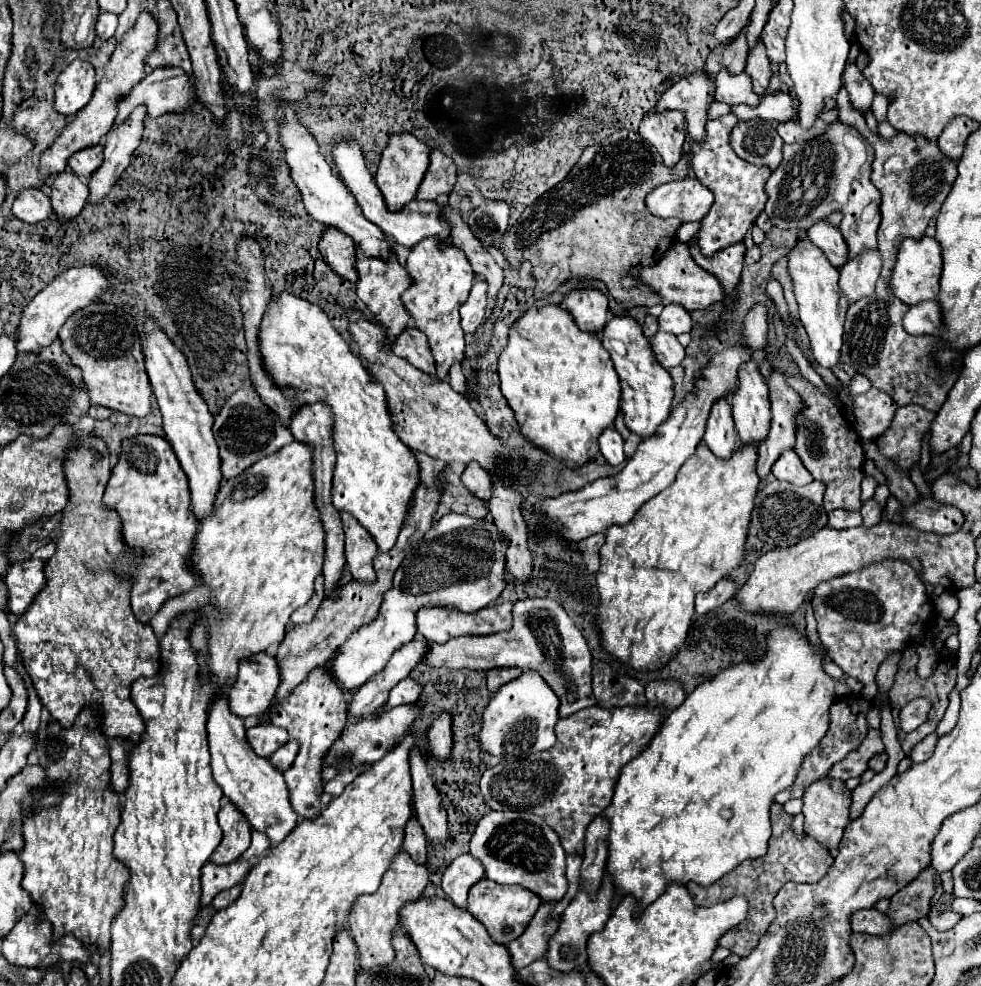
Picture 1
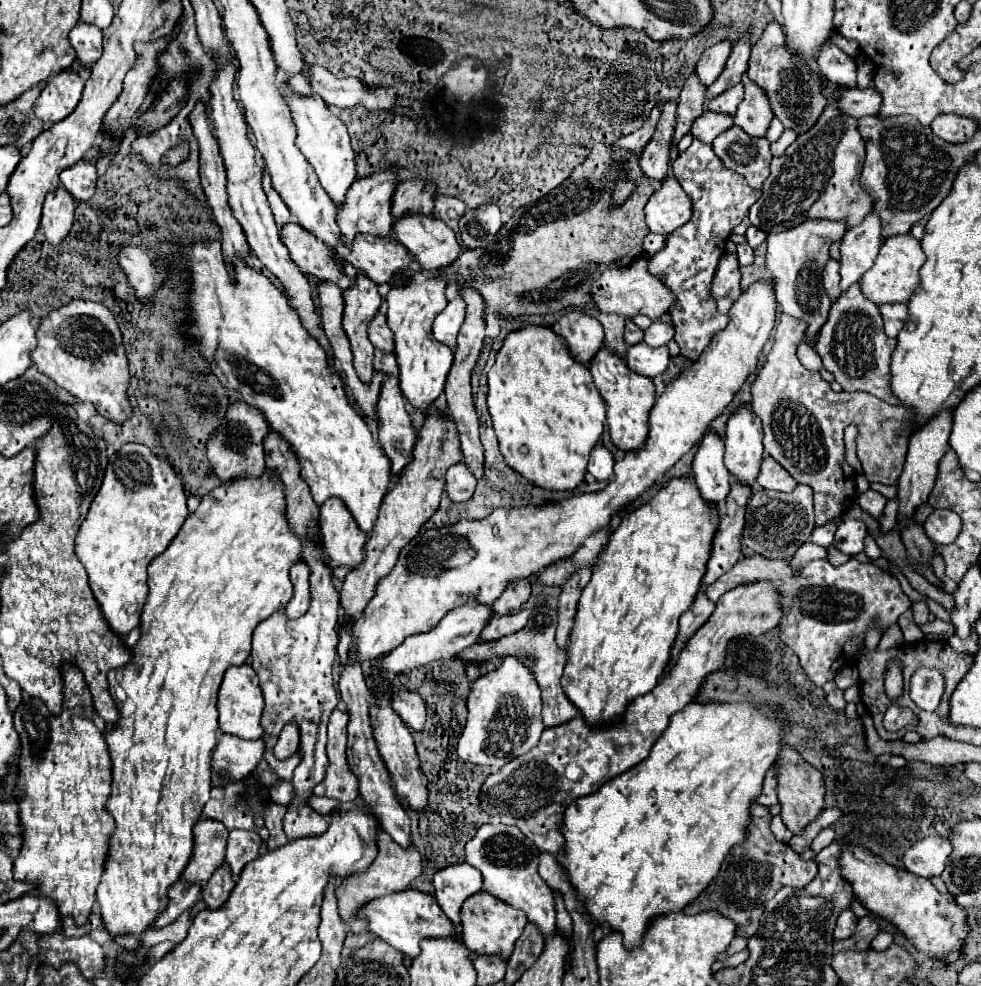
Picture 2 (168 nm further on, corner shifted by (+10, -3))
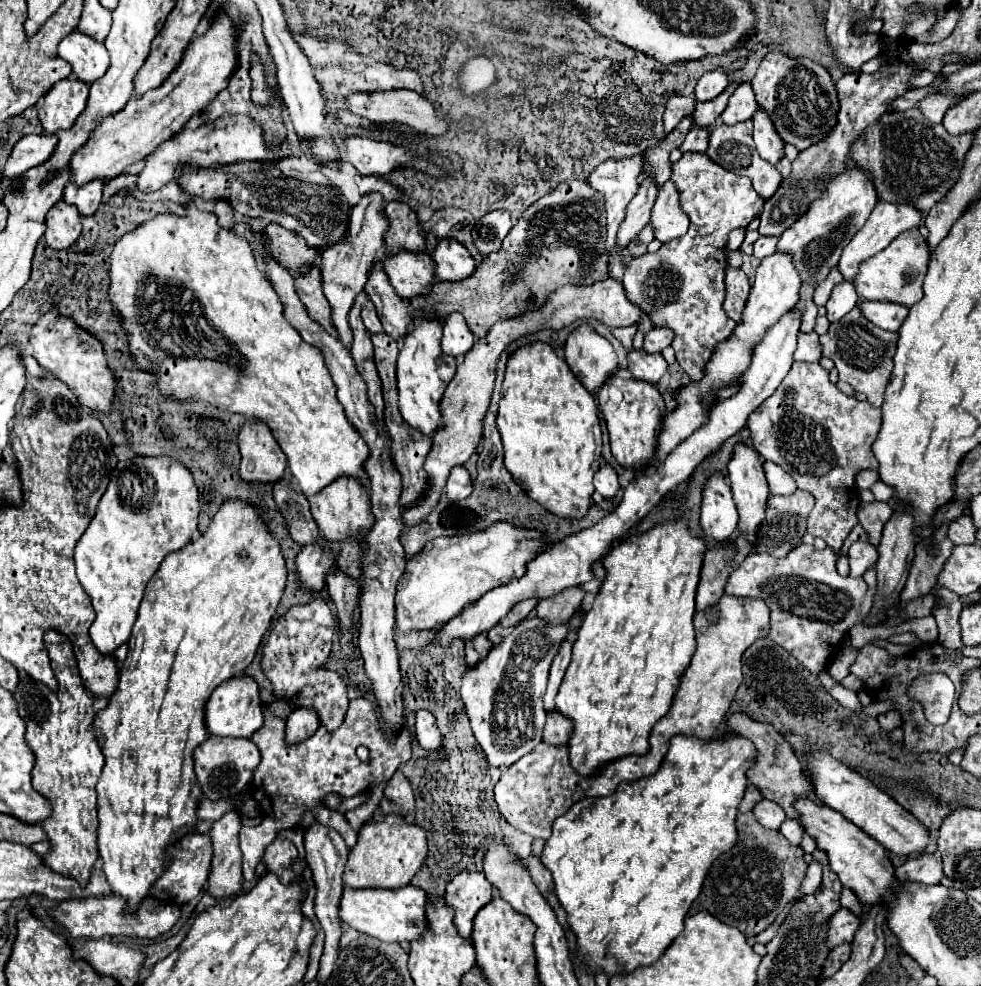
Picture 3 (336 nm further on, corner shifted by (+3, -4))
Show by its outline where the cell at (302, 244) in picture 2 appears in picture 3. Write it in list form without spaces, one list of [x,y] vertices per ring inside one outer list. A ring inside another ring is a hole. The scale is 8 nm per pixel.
[[[270,223],[262,231],[272,255],[294,273],[306,271],[306,263],[314,263],[320,255],[320,251],[314,251],[314,247],[306,247],[306,241],[300,235],[294,235],[278,223]]]

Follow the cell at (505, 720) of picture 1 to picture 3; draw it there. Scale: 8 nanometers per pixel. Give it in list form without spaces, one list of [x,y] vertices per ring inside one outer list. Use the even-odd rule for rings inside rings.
[[[538,617],[524,619],[502,639],[500,645],[492,647],[484,661],[466,671],[460,691],[462,701],[466,705],[474,737],[492,767],[510,767],[542,741],[542,727],[546,721],[542,697],[546,693],[552,659],[566,635],[566,623],[548,627],[548,623]]]

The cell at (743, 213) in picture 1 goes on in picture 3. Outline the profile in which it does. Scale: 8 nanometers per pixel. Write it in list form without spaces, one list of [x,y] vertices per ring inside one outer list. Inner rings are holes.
[[[684,153],[684,157],[672,165],[672,181],[680,191],[682,209],[690,217],[690,229],[680,239],[664,243],[656,253],[646,253],[642,257],[636,257],[628,265],[622,283],[628,299],[638,307],[642,307],[642,311],[654,321],[656,327],[670,327],[676,333],[672,343],[676,359],[682,365],[682,369],[690,375],[690,379],[698,381],[704,375],[704,365],[708,363],[714,347],[722,339],[728,339],[736,327],[736,323],[722,309],[726,295],[724,271],[728,267],[726,261],[728,235],[730,231],[746,227],[754,217],[758,217],[764,199],[754,191],[750,179],[726,171],[712,159],[706,159],[706,153]]]

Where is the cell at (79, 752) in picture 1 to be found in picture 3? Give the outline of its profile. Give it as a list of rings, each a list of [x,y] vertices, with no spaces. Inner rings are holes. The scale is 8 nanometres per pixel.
[[[48,631],[46,633],[46,645],[48,645],[48,653],[52,659],[52,671],[58,679],[58,693],[52,693],[46,685],[32,681],[28,675],[20,673],[20,683],[18,689],[14,693],[14,699],[18,703],[18,713],[20,717],[26,721],[26,743],[30,745],[30,749],[36,755],[36,765],[32,769],[32,787],[50,801],[52,805],[52,815],[48,819],[42,821],[42,829],[48,835],[48,843],[50,843],[50,851],[42,857],[44,865],[50,867],[52,871],[72,877],[78,881],[80,887],[86,887],[86,883],[90,881],[92,869],[96,867],[100,855],[98,855],[98,793],[96,793],[96,783],[100,779],[102,773],[102,749],[100,743],[94,735],[94,709],[92,709],[92,695],[86,691],[80,671],[78,671],[78,663],[72,651],[72,643],[68,641],[68,637],[64,637],[62,633],[56,631]]]

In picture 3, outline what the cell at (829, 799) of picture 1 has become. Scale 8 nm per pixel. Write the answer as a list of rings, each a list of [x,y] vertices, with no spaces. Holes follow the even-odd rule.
[[[734,713],[728,723],[726,729],[730,731],[738,731],[740,735],[744,735],[746,739],[750,739],[756,745],[758,757],[756,757],[756,765],[748,771],[748,779],[750,783],[758,785],[762,789],[762,795],[770,801],[776,801],[784,807],[788,819],[798,819],[798,811],[794,809],[794,803],[802,797],[808,797],[814,793],[812,781],[800,761],[800,757],[796,755],[796,751],[792,749],[792,745],[768,723],[760,723],[760,721],[752,721],[748,719],[748,715],[742,713]]]

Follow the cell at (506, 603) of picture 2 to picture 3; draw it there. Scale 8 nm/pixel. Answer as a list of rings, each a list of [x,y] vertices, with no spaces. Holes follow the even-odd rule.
[[[526,599],[526,601],[522,601],[522,603],[516,603],[516,605],[510,609],[510,613],[500,621],[500,625],[502,625],[502,627],[514,627],[514,625],[518,625],[520,621],[524,621],[524,619],[536,609],[536,605],[538,605],[536,599]]]

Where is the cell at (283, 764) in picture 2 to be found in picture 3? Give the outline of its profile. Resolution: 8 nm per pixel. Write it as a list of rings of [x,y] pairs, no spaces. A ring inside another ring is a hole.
[[[352,699],[350,707],[346,711],[344,723],[338,727],[338,731],[328,733],[324,727],[318,727],[318,731],[298,745],[286,745],[284,741],[284,719],[276,719],[264,709],[264,727],[258,729],[252,735],[252,741],[258,745],[262,753],[262,761],[254,771],[254,783],[252,783],[252,797],[261,806],[264,806],[264,819],[258,827],[242,827],[240,829],[240,849],[242,849],[242,869],[244,879],[252,881],[256,877],[256,867],[264,857],[266,847],[274,841],[278,829],[290,829],[296,827],[300,817],[306,811],[316,813],[318,821],[326,827],[336,829],[348,847],[354,847],[358,833],[348,825],[342,813],[334,813],[328,807],[320,803],[320,799],[332,791],[344,795],[344,797],[356,797],[370,791],[374,785],[386,783],[392,773],[398,769],[400,763],[410,759],[410,731],[404,727],[394,739],[386,739],[384,731],[378,725],[378,717],[374,711],[374,705],[368,699]],[[366,745],[370,749],[370,761],[360,761],[356,757],[356,747]]]

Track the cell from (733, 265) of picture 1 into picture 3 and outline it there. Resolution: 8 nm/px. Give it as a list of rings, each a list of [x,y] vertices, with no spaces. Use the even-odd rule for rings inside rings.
[[[728,267],[726,269],[726,301],[724,301],[724,311],[736,323],[740,323],[740,319],[742,319],[742,309],[744,309],[748,291],[750,291],[750,283],[748,283],[746,273],[742,269],[738,269],[738,267]]]

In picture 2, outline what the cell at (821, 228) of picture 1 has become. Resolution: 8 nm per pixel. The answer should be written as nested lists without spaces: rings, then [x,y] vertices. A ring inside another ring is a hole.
[[[829,260],[825,270],[823,270],[823,288],[827,292],[827,296],[831,300],[837,300],[841,296],[841,288],[839,288],[839,264],[835,260]]]

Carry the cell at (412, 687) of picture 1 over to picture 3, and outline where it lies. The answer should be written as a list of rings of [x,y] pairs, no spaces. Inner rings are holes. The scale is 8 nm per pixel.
[[[420,709],[416,711],[416,739],[418,743],[428,749],[428,751],[434,751],[440,747],[440,731],[436,727],[436,719],[430,711],[426,709]]]

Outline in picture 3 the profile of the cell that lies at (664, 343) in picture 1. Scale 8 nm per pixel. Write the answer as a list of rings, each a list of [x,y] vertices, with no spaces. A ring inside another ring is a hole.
[[[632,349],[628,353],[628,369],[634,379],[642,379],[648,383],[658,383],[660,377],[666,373],[666,359],[662,353],[646,353],[642,349]]]

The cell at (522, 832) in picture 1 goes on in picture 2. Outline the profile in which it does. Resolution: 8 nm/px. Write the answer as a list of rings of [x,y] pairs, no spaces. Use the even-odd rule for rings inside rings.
[[[485,824],[477,830],[477,836],[467,842],[465,856],[471,866],[481,870],[485,880],[485,892],[507,902],[509,906],[523,910],[527,920],[537,926],[543,934],[543,940],[549,940],[555,934],[555,908],[553,908],[553,890],[537,874],[539,848],[515,826],[505,824]]]

